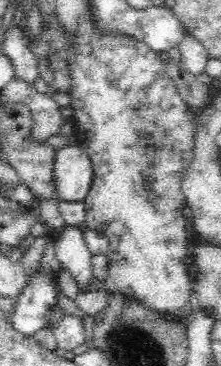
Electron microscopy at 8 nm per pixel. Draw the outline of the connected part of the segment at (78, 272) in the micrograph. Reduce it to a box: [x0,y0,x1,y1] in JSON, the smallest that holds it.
[54,226,94,292]

